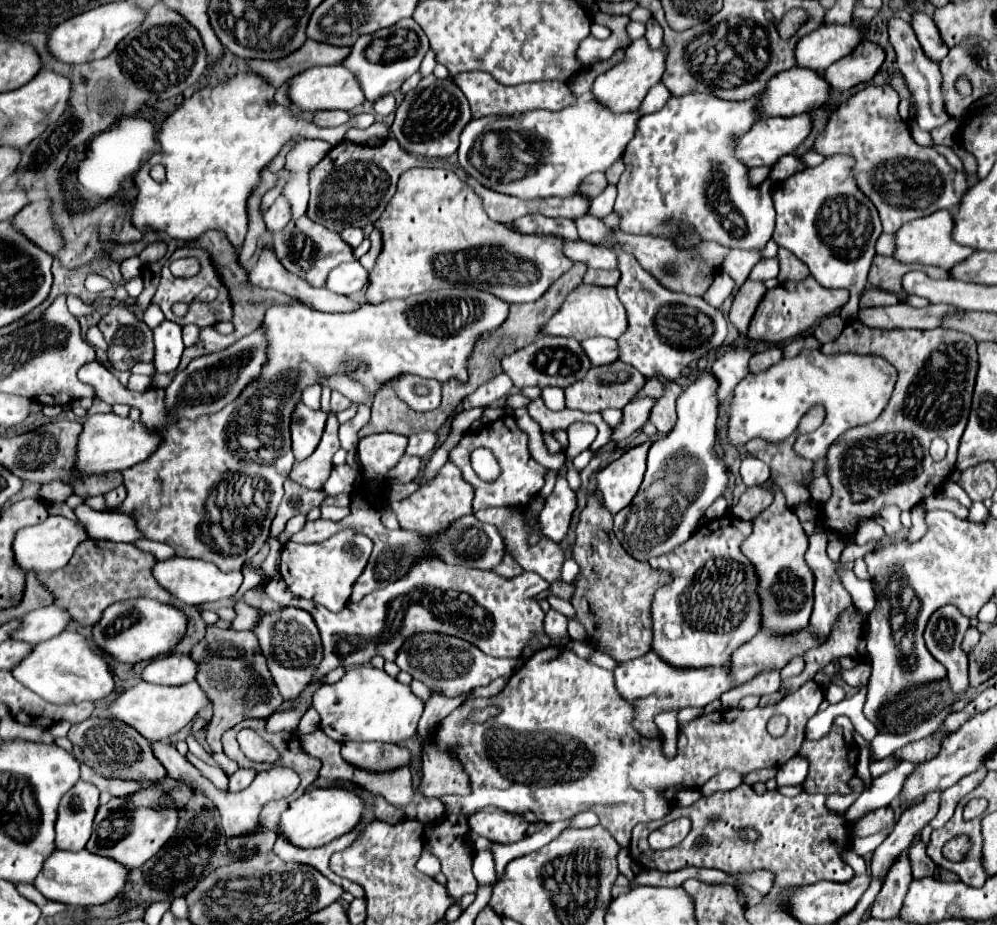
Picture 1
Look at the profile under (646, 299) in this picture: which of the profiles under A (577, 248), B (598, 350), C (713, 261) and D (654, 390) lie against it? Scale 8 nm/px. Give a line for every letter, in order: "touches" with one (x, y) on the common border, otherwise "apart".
A: touches (615, 255)
B: touches (618, 349)
C: touches (652, 274)
D: touches (653, 378)

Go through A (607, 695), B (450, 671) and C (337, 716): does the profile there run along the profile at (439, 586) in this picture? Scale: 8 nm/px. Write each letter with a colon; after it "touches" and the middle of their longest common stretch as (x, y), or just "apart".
A: touches (541, 648)
B: touches (458, 638)
C: touches (358, 665)

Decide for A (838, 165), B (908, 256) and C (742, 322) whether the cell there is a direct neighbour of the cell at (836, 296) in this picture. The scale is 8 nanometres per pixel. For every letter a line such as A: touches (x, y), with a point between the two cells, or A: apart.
A: touches (833, 288)
B: apart
C: touches (754, 311)

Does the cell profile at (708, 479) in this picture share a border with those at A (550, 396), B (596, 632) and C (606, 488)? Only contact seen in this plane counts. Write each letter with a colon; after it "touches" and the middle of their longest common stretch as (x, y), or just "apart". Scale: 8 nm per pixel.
A: apart
B: touches (622, 545)
C: touches (640, 483)

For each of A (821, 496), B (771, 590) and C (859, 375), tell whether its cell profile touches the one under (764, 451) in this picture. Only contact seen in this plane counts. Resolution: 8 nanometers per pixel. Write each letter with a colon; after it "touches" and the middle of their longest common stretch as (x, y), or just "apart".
A: touches (809, 488)
B: touches (784, 498)
C: touches (762, 441)

